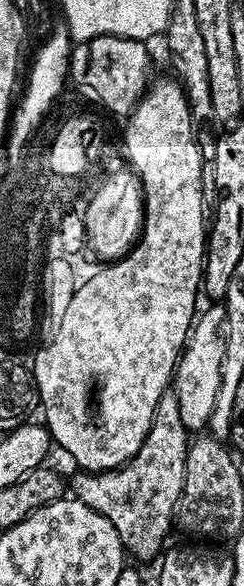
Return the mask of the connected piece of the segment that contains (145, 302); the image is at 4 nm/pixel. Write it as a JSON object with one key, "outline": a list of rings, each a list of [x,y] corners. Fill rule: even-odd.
{"outline":[[[168,79],[168,81],[156,80],[148,88],[134,109],[131,110],[126,118],[127,130],[123,133],[123,145],[127,148],[127,157],[130,168],[141,178],[143,186],[143,196],[145,198],[145,220],[141,226],[141,236],[137,244],[132,248],[127,256],[115,262],[112,269],[107,269],[103,277],[95,277],[75,301],[71,301],[71,309],[67,309],[67,317],[63,321],[63,329],[59,329],[58,335],[53,335],[46,342],[47,345],[35,357],[33,364],[33,376],[35,378],[35,388],[39,390],[39,405],[42,420],[45,422],[47,430],[51,432],[51,440],[56,446],[67,449],[67,453],[79,464],[80,470],[89,473],[104,473],[106,469],[118,469],[125,464],[130,457],[137,455],[141,443],[147,438],[147,432],[151,429],[155,421],[155,408],[163,393],[168,392],[169,382],[172,380],[175,366],[179,363],[179,354],[182,353],[184,345],[187,343],[191,332],[192,324],[197,316],[195,309],[195,296],[200,296],[201,282],[203,279],[203,255],[205,252],[205,217],[203,221],[203,167],[205,157],[199,154],[199,145],[195,142],[195,133],[189,103],[185,99],[183,89],[178,81]]]}

